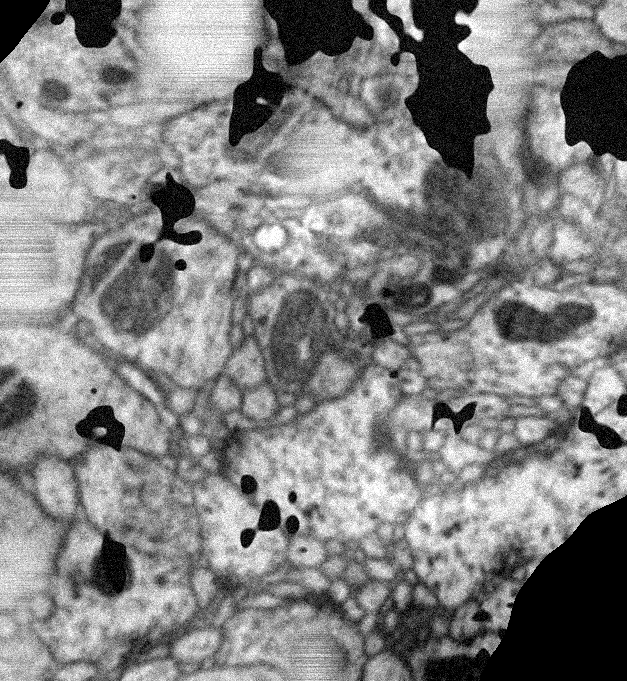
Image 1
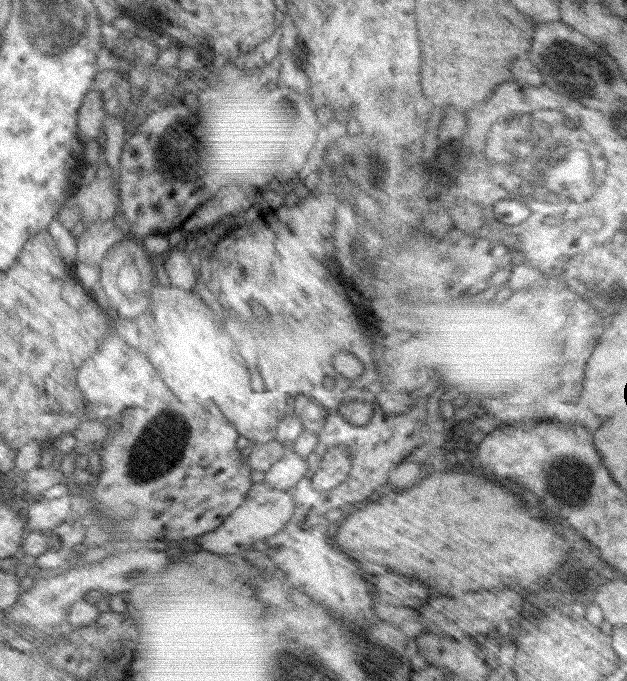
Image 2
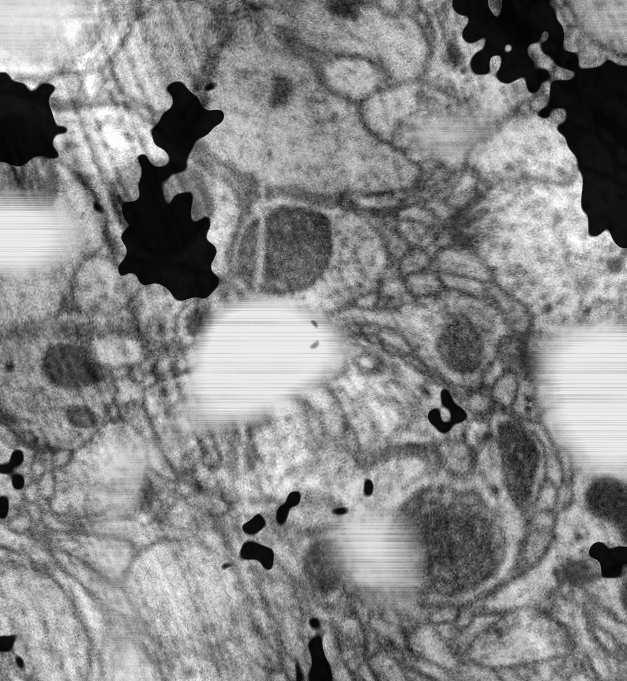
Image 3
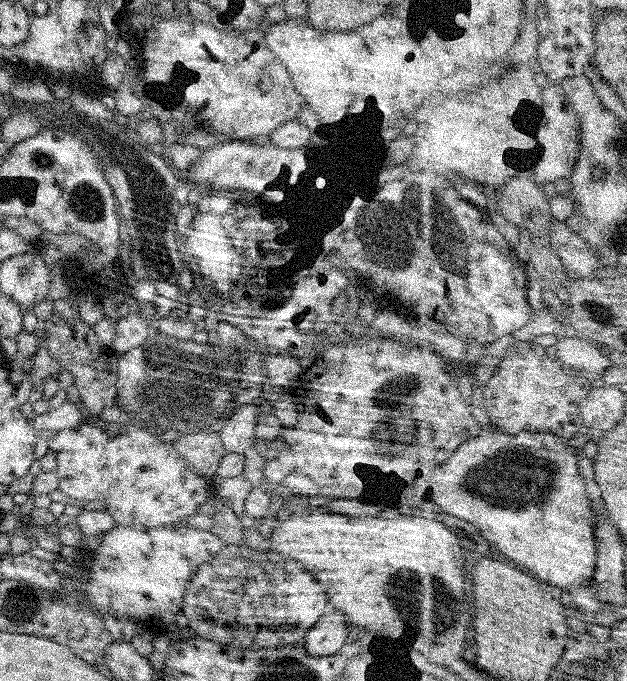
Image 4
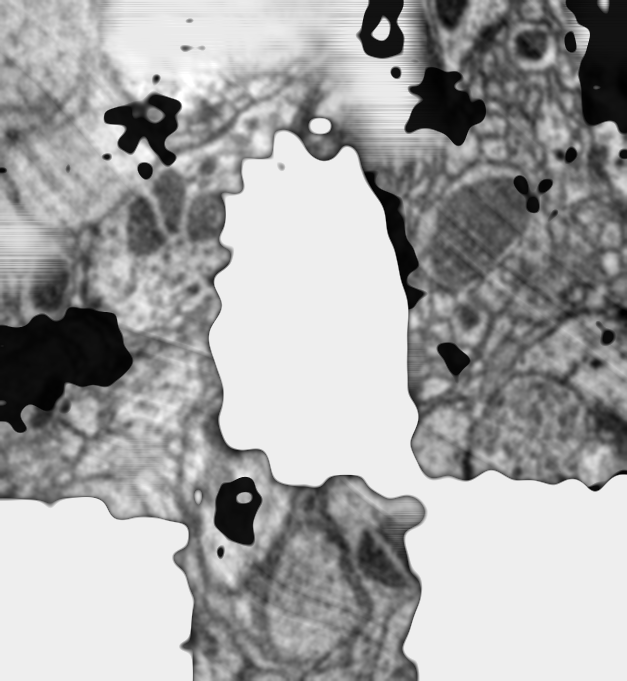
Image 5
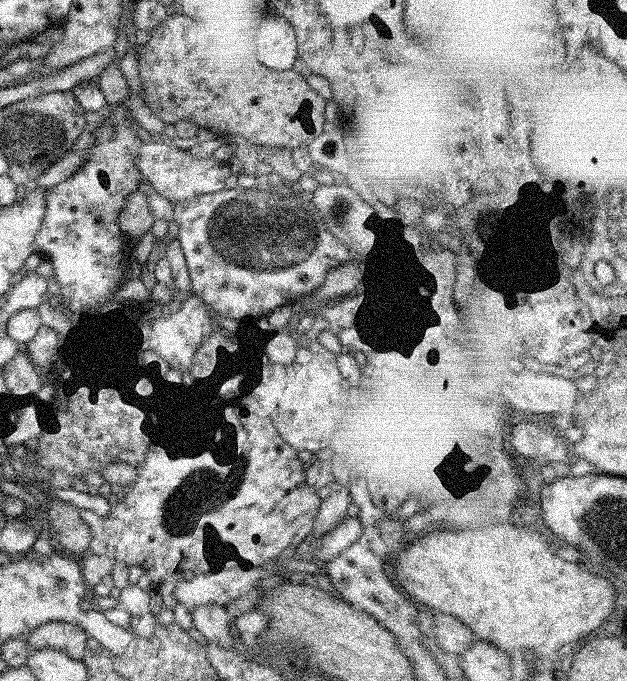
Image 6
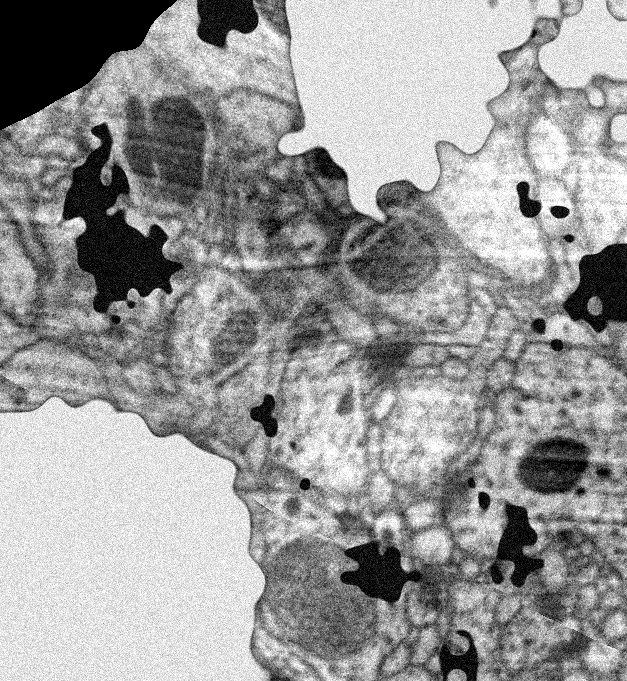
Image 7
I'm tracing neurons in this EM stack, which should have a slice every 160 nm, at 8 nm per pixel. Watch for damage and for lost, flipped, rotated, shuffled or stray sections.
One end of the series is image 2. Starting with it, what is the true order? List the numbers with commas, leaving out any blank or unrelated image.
2, 6, 7, 3, 1, 4, 5

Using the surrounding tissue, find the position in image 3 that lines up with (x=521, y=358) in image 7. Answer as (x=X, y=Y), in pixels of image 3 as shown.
(x=454, y=237)

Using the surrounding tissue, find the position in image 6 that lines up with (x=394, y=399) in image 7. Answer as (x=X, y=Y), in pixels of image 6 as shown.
(x=346, y=380)

